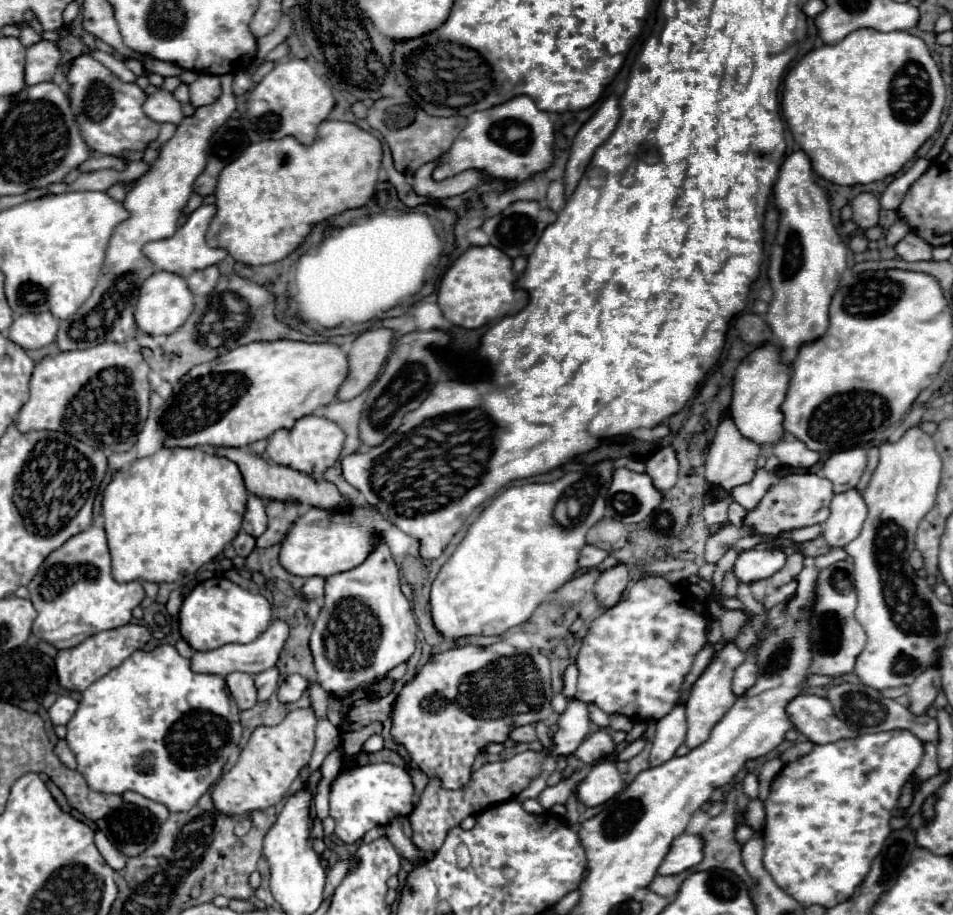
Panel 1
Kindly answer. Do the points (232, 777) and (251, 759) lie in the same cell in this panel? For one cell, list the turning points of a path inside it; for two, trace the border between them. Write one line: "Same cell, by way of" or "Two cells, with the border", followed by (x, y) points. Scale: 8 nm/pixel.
Same cell, by way of (242, 769)

